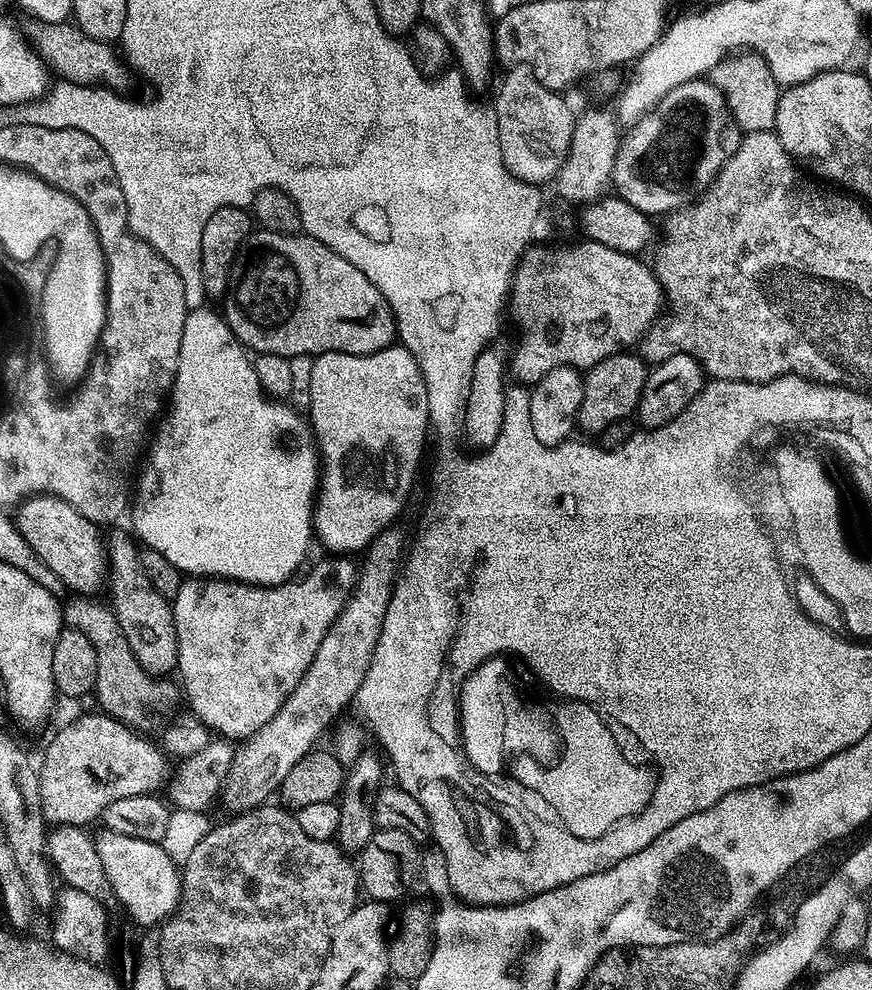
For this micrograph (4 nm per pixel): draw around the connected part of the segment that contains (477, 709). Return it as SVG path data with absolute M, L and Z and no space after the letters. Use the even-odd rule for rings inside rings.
M492 657L480 664L464 680L458 697L460 702L460 747L462 746L464 752L463 759L472 768L484 775L497 774L496 772L500 771L503 766L505 769L506 766L506 760L504 764L506 752L503 746L504 714L501 702L501 694L504 691L504 684L502 684L501 680L506 672L505 662L506 660L503 657Z

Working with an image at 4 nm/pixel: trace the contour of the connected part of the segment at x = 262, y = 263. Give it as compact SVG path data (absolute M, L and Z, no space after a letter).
M256 230L240 245L244 273L234 270L228 275L229 290L222 297L222 315L236 339L253 353L269 352L279 356L307 356L322 352L341 352L365 356L394 344L392 311L374 286L346 258L334 254L322 242L307 234L289 234Z

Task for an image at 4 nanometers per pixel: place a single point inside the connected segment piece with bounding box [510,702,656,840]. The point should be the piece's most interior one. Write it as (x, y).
(593, 786)

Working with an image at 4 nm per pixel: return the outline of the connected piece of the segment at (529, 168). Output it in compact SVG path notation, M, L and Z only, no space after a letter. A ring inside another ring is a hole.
M525 64L509 67L505 72L508 73L500 84L500 93L494 99L502 158L516 175L540 186L543 180L551 181L564 164L576 116L565 97L546 90Z

